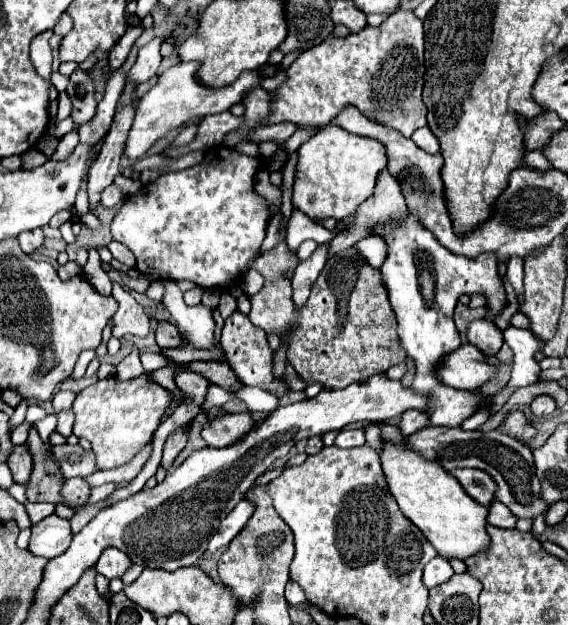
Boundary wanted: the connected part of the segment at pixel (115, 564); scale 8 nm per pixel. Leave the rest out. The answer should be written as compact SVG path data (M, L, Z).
M105 549L99 557L99 561L95 563L95 569L105 579L121 579L125 575L125 571L131 569L131 565L133 565L131 559L123 551Z

